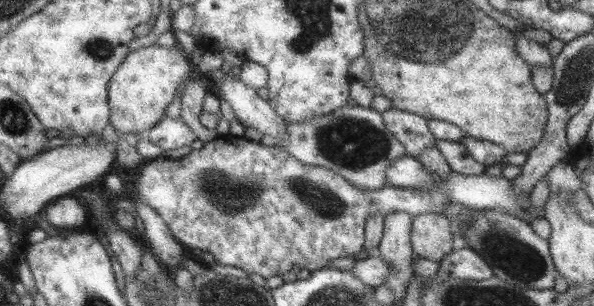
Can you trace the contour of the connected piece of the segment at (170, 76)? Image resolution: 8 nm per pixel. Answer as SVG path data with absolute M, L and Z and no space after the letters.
M155 43L152 46L141 47L128 52L116 72L111 76L110 82L108 82L109 124L121 137L142 136L164 117L164 109L172 101L178 83L185 82L191 76L193 76L193 73L190 68L190 59L179 46L162 47Z

